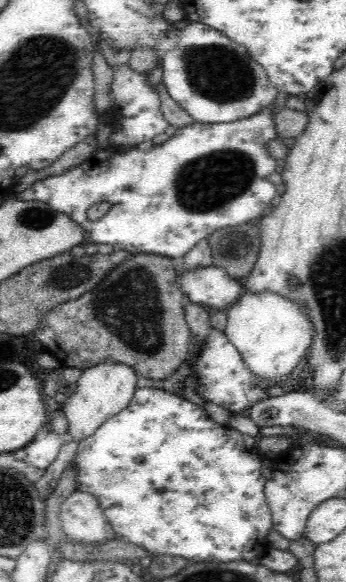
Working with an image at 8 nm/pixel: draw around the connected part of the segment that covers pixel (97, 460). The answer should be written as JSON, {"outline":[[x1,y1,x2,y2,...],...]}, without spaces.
{"outline":[[136,389,130,405,120,411,116,417,110,417,100,429,96,429,96,433,92,437,88,437,86,441,82,441,78,445,78,453,76,453,76,465,78,465,78,479,76,479,76,491,82,493,90,493,92,497,96,497,100,501,100,507,104,509,104,515,108,517,108,523,112,525,114,533,118,537,124,537,126,541,134,543,136,547,152,553,152,555,172,555,172,557,184,557,188,561,220,561,220,563,228,563,228,561,252,561,252,559,260,559,266,555,270,543,268,543,268,533,274,529,272,527,272,511,270,505,266,501,266,479,262,477,262,453,254,441,254,437,244,435,232,427,220,427,214,421,208,419,204,407,198,407,196,403,178,397,178,395,170,395,166,391,160,389]]}

